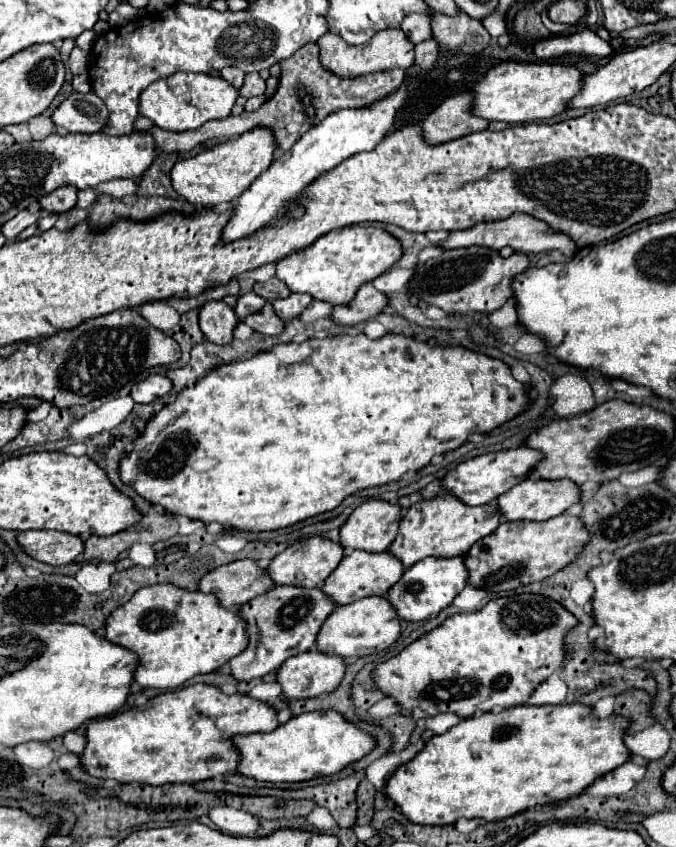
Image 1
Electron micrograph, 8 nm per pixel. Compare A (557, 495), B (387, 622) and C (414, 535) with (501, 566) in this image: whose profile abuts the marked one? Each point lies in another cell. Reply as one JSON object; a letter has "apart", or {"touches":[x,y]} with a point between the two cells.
{"A":{"touches":[534,520]},"B":"apart","C":{"touches":[482,538]}}

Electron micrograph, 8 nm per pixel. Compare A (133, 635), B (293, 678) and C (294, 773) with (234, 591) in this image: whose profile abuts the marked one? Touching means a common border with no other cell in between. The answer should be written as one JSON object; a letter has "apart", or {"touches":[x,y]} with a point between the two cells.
{"A":{"touches":[217,598]},"B":"apart","C":"apart"}

